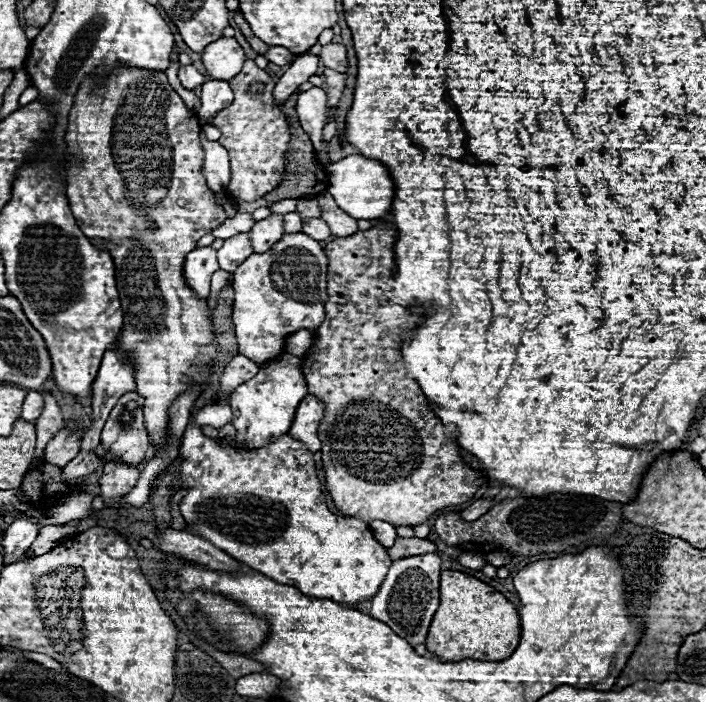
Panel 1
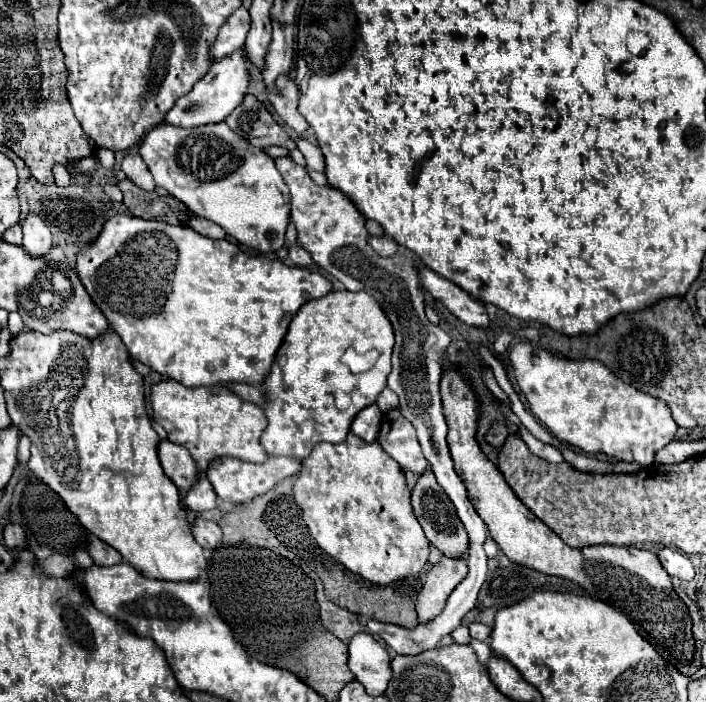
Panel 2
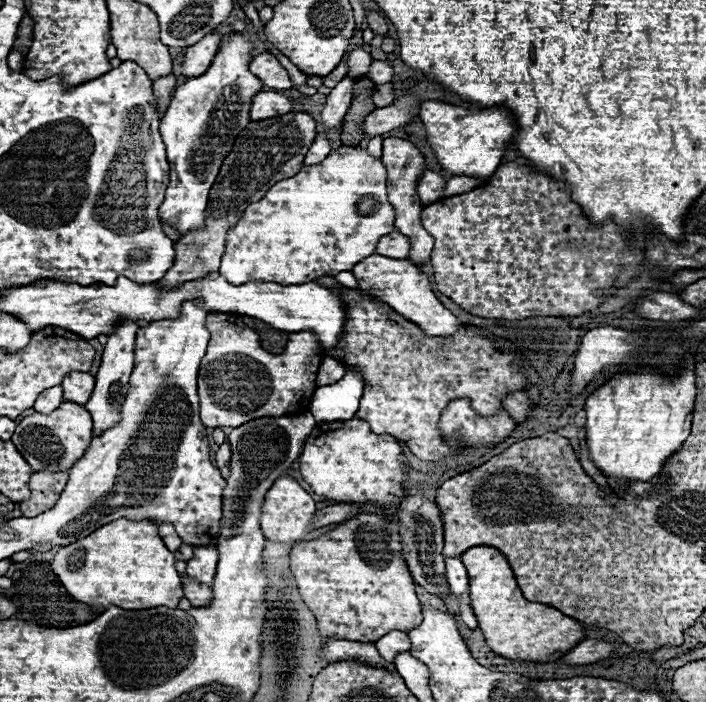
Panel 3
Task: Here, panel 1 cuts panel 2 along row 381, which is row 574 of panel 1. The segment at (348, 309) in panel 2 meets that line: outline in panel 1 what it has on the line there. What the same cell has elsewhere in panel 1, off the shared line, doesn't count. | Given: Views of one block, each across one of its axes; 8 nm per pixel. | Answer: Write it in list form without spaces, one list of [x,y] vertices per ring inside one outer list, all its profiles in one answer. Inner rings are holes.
[[[188,424],[182,436],[180,458],[182,464],[178,470],[178,482],[186,494],[178,506],[188,530],[206,538],[228,556],[246,562],[252,570],[262,572],[274,582],[296,586],[306,596],[328,598],[350,606],[374,598],[392,560],[386,548],[374,540],[366,522],[336,516],[328,510],[324,496],[320,494],[314,456],[302,442],[284,434],[264,448],[244,450],[240,446],[220,446],[218,440],[204,436],[198,426]]]

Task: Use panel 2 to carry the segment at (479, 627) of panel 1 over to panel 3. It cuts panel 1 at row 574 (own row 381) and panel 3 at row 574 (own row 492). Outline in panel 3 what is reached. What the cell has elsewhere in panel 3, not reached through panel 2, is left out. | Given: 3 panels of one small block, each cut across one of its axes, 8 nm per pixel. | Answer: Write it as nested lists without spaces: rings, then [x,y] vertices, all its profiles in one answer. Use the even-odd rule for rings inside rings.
[[[474,546],[462,554],[470,578],[470,600],[488,646],[510,660],[550,662],[566,656],[584,640],[584,626],[552,606],[524,598],[506,556],[492,546]]]

